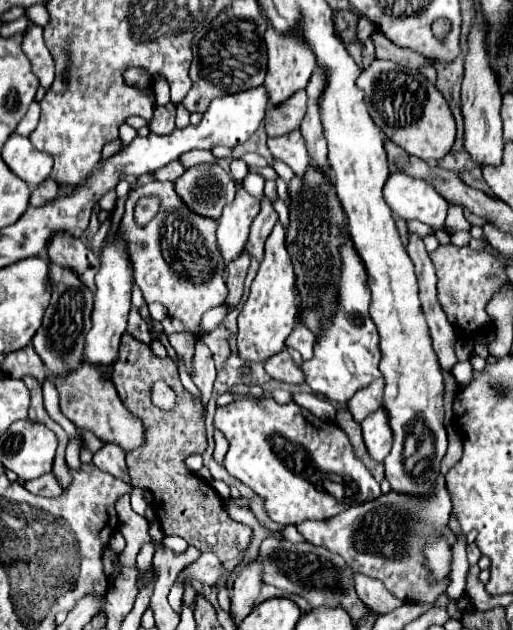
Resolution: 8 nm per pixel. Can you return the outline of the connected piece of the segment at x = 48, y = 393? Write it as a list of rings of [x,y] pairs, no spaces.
[[[48,379],[42,385],[44,405],[50,417],[56,421],[70,437],[77,433],[75,425],[68,420],[61,412],[59,407],[59,395],[54,384]]]

